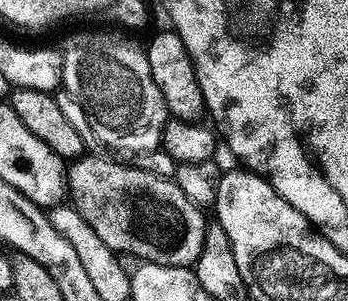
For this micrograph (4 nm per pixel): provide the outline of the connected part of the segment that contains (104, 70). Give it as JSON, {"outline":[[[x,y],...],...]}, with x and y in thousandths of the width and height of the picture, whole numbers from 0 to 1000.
{"outline":[[[336,106],[236,110],[178,176],[178,276],[190,296],[241,355],[253,422],[264,422],[273,472],[307,482],[316,495],[353,495],[362,508],[394,515],[451,495],[466,475],[466,439],[483,399],[483,365],[448,262],[437,262],[437,223],[425,223],[420,166],[402,146],[382,150],[359,136]]]}

